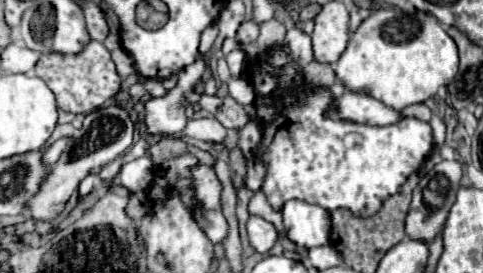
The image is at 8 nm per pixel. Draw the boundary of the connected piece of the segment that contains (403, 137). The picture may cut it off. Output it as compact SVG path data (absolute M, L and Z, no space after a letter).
M267 59L253 61L249 69L249 81L257 95L255 105L271 105L279 111L273 121L263 125L263 137L257 147L257 157L267 167L261 191L275 211L281 211L289 199L299 199L319 205L329 213L349 209L355 217L367 219L375 215L383 207L383 201L395 195L407 177L429 157L433 149L429 123L405 117L401 123L379 127L329 119L327 113L335 101L329 87L297 91L301 83L295 83L285 95L275 97L279 75L281 67L271 65Z

